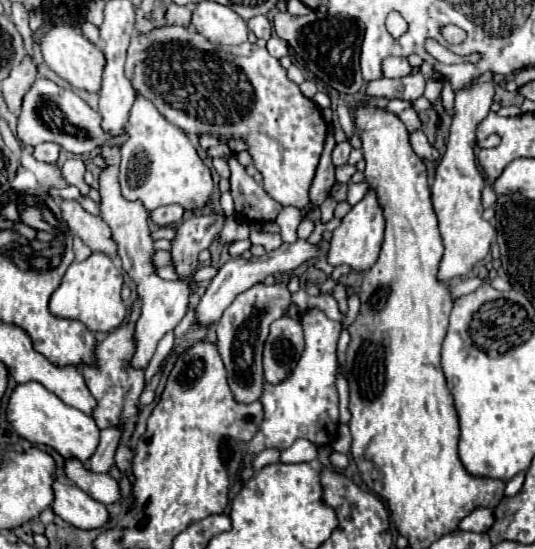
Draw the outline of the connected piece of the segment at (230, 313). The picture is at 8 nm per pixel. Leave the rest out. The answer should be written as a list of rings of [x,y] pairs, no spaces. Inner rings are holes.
[[[259,282],[257,286],[251,286],[249,290],[241,292],[233,300],[233,304],[225,308],[225,312],[221,314],[217,324],[217,346],[227,368],[229,388],[233,390],[233,396],[237,402],[249,404],[259,400],[261,388],[263,388],[261,354],[263,354],[265,338],[269,336],[269,326],[277,318],[285,316],[291,306],[293,306],[293,300],[291,300],[291,292],[287,290],[287,284]]]

